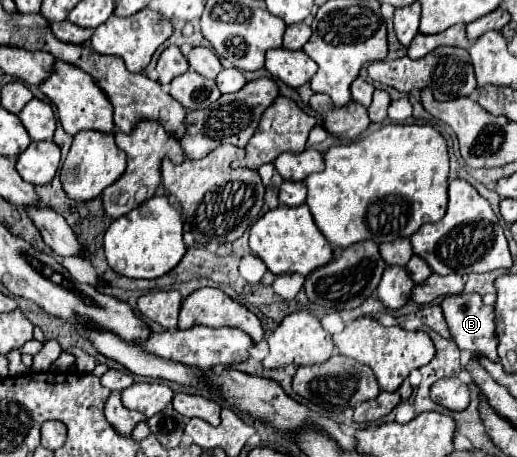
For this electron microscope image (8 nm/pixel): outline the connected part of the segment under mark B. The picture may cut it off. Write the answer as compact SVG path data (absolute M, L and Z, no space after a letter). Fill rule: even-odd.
M460 293L460 295L450 295L442 301L444 317L450 329L452 339L458 343L460 349L466 349L476 355L484 355L490 361L498 361L496 353L496 333L494 333L494 309L490 305L484 305L482 297L478 293Z

